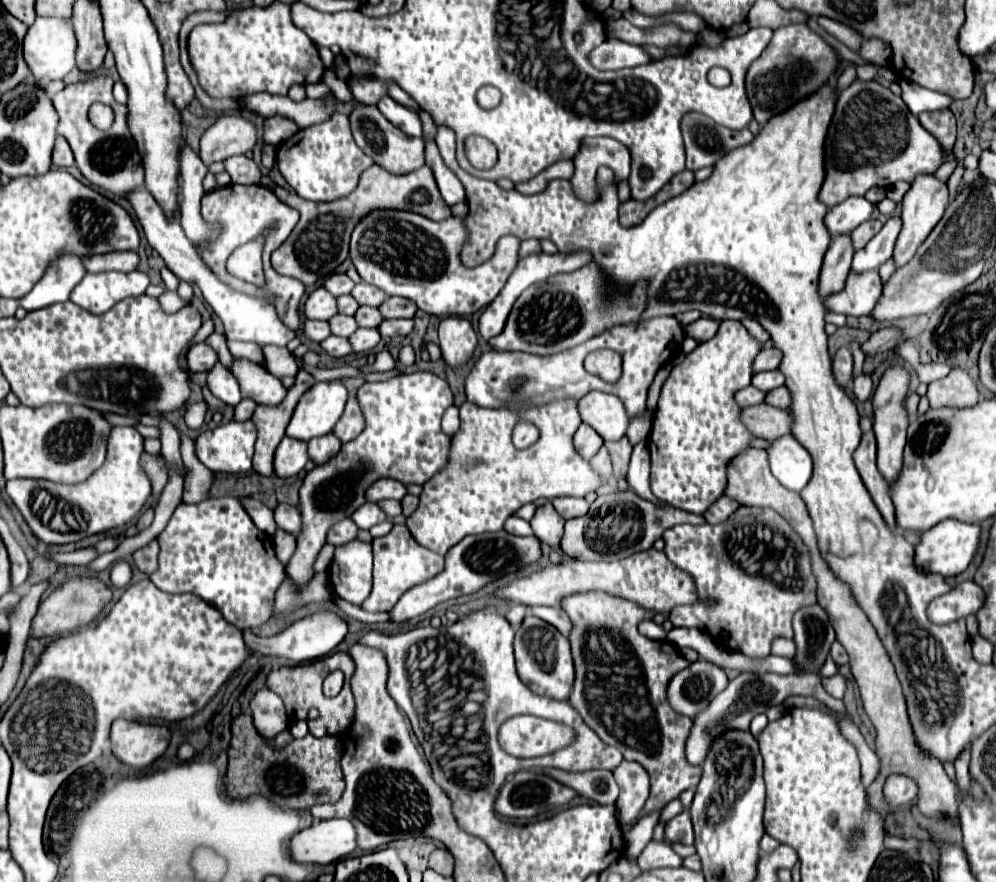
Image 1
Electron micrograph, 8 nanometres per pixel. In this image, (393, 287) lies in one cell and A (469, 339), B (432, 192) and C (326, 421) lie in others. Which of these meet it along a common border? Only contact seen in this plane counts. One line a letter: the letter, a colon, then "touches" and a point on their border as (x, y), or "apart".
A: touches (456, 316)
B: touches (392, 209)
C: apart

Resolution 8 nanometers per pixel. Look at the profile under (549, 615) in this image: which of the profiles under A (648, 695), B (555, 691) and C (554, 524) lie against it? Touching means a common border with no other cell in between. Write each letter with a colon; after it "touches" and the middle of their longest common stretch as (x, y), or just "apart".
A: touches (569, 619)
B: touches (549, 623)
C: apart

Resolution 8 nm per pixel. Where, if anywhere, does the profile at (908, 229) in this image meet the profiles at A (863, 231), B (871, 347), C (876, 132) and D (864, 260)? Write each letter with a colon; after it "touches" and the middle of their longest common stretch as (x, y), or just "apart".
A: apart
B: apart
C: touches (922, 174)
D: touches (899, 233)

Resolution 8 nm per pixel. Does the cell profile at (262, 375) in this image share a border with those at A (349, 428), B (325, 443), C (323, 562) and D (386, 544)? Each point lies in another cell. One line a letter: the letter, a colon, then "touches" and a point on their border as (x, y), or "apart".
A: apart
B: apart
C: apart
D: apart

